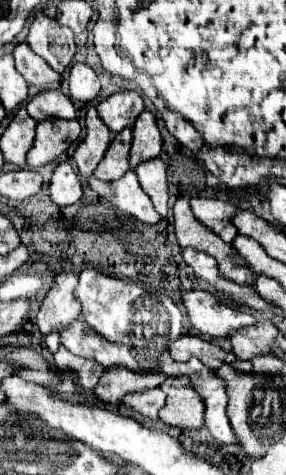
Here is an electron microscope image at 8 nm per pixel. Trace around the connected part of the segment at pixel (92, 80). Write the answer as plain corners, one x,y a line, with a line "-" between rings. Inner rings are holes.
73,64
71,66
71,74
69,74
69,92
75,100
81,102
89,102
93,100
101,90
99,84
99,76
95,74
93,68
89,68
87,64

